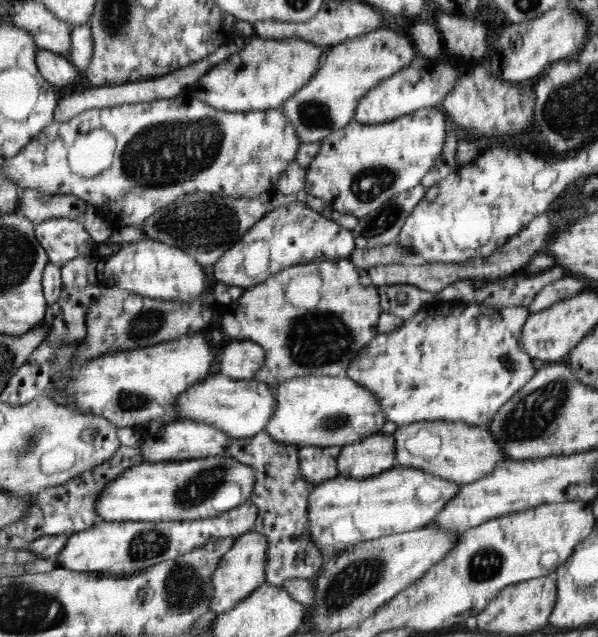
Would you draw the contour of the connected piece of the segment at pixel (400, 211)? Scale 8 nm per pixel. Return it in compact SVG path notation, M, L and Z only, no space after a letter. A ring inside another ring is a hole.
M418 185L410 191L396 195L380 210L370 211L363 216L352 229L356 237L356 248L367 249L378 246L388 246L398 238L400 226L424 198L427 188Z

